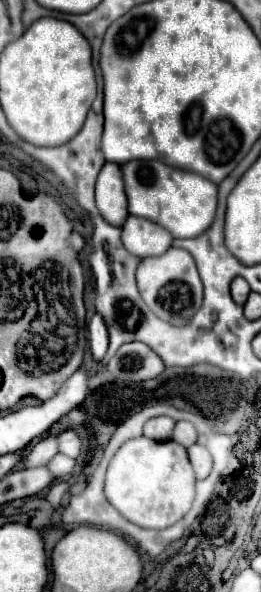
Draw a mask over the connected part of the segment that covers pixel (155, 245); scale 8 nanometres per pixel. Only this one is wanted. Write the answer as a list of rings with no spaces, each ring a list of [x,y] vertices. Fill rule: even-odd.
[[[128,217],[128,221],[122,227],[122,243],[124,247],[136,255],[136,257],[154,257],[168,251],[172,245],[172,235],[162,227],[154,225],[154,221],[140,219],[140,217]]]

